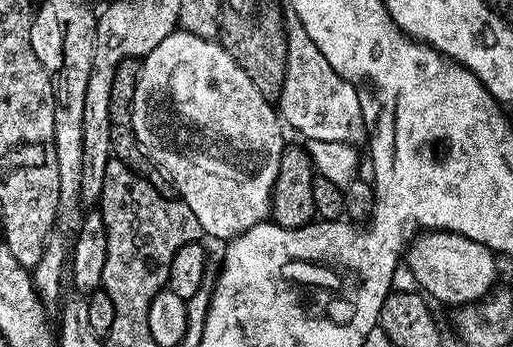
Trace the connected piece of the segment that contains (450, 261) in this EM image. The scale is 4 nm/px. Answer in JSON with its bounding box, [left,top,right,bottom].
[405,230,496,308]

